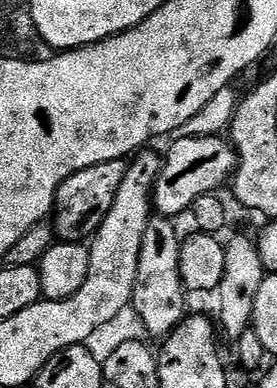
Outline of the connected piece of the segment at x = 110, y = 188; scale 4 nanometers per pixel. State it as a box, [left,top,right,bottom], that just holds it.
[51,159,126,242]

